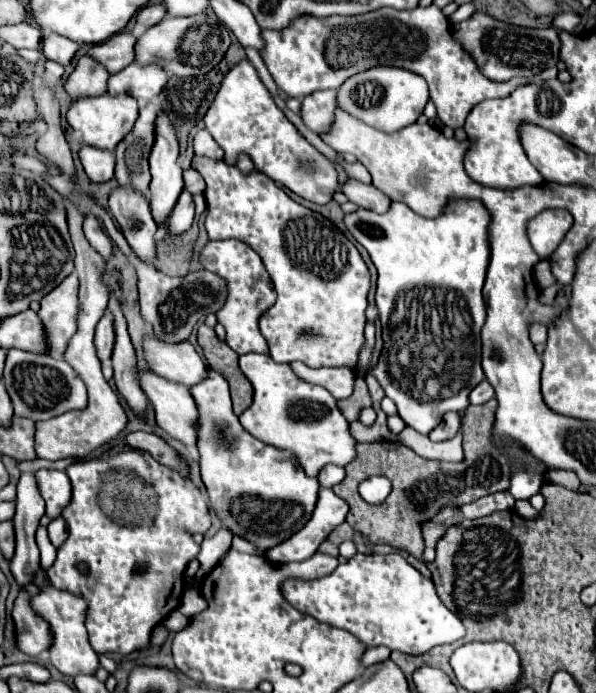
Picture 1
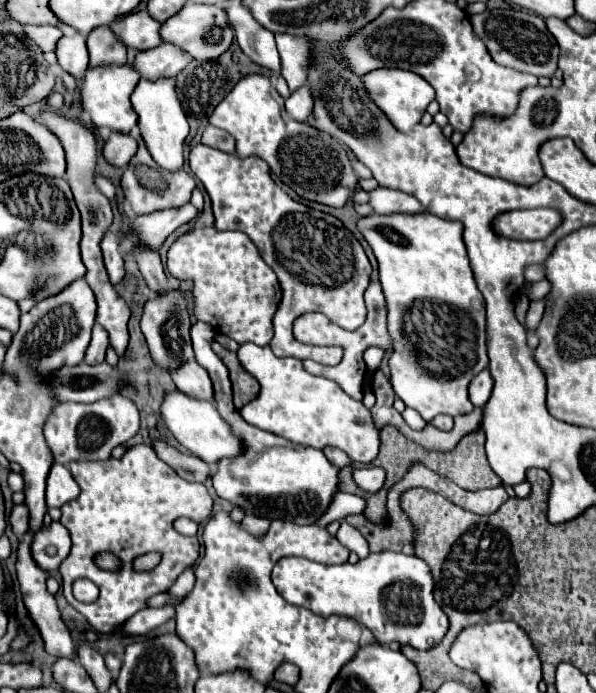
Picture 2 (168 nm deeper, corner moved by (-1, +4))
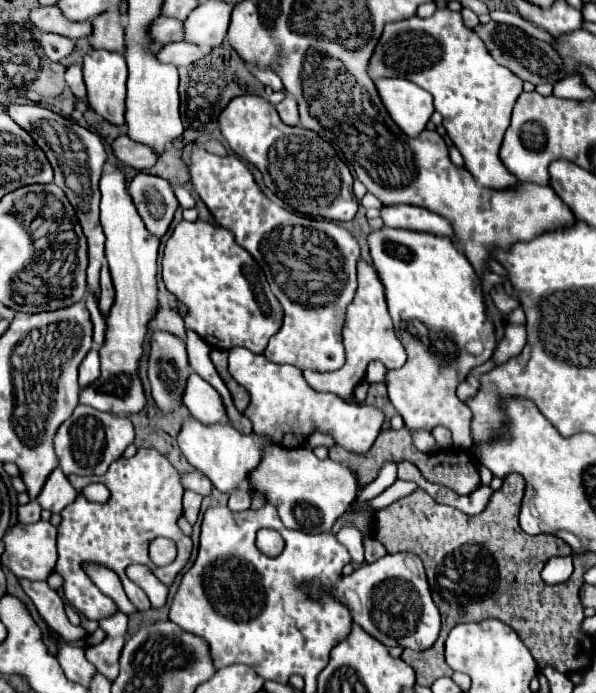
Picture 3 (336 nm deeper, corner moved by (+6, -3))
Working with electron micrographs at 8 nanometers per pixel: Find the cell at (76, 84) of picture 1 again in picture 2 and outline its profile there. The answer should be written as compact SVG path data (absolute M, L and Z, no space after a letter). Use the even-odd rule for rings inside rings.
M95 28L87 38L91 68L103 64L127 64L127 48L111 28Z

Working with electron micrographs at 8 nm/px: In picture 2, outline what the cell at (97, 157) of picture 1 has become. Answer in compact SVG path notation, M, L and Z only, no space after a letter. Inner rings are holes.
M113 132L103 146L103 156L121 168L127 168L135 152L137 152L137 140L131 134L121 132Z

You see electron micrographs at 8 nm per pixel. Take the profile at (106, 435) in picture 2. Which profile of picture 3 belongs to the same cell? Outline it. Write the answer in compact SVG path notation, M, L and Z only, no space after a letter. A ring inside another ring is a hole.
M78 405L74 413L58 427L54 449L64 475L104 475L112 461L120 459L124 449L134 441L134 425L126 415L100 413L98 409Z

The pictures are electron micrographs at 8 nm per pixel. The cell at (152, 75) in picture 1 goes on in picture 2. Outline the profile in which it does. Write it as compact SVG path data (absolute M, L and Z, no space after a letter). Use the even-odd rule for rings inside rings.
M163 42L157 48L139 52L133 66L143 78L157 80L157 78L175 78L177 72L181 72L189 62L191 58L181 48Z

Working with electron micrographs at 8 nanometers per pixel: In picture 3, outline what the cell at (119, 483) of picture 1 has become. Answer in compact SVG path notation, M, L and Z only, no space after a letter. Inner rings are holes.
M138 449L138 453L132 459L122 457L116 463L112 463L110 469L102 477L70 475L68 479L76 491L82 491L90 483L104 483L110 489L110 499L104 505L98 505L98 503L90 503L88 499L84 499L84 495L78 495L76 501L64 507L60 513L62 521L58 525L58 563L54 571L64 581L64 589L62 589L64 599L90 621L102 621L118 613L118 605L110 597L104 597L104 593L100 593L100 589L82 571L84 561L94 561L118 573L128 599L136 607L150 609L150 601L146 593L126 577L126 567L132 563L148 565L150 571L166 587L170 587L174 577L188 563L190 553L192 553L192 539L182 535L180 527L176 525L178 519L184 515L184 509L182 509L184 487L180 485L178 471L158 451ZM156 537L168 537L176 543L178 555L174 563L166 567L156 567L150 561L148 545Z

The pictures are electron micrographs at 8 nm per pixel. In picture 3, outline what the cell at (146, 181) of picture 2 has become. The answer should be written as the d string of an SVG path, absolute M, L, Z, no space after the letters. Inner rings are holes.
M136 173L128 185L128 193L146 229L156 237L162 237L178 209L178 199L170 181L150 173Z

